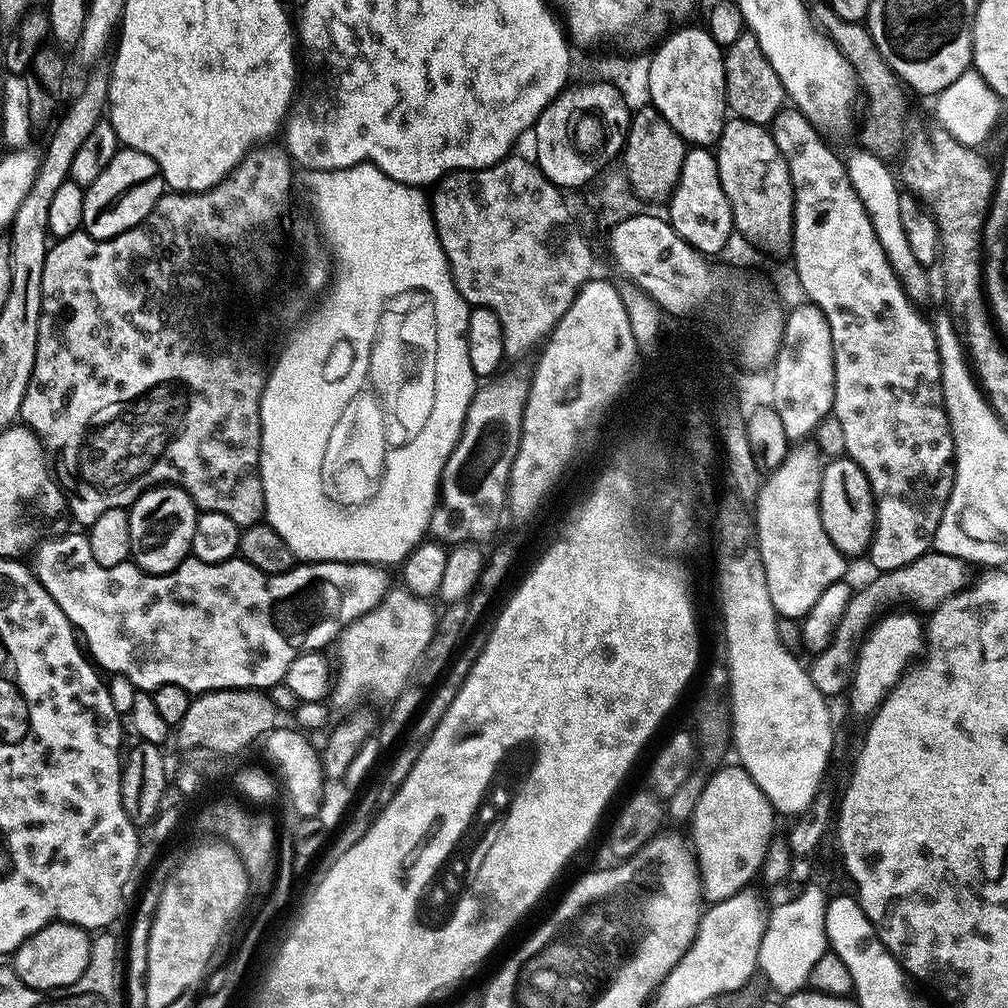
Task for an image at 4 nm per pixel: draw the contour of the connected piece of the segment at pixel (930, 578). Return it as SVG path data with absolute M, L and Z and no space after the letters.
M929 550L908 565L873 575L873 580L865 588L857 587L846 606L843 618L840 619L840 625L836 627L836 635L826 646L826 650L811 657L810 671L814 686L818 686L821 694L829 698L835 698L839 692L847 693L852 686L852 676L856 673L856 660L860 657L860 648L863 647L864 640L872 631L878 617L895 609L899 600L904 603L901 605L917 613L932 613L939 604L946 602L946 598L950 598L966 586L970 578L968 570L969 565L958 557Z

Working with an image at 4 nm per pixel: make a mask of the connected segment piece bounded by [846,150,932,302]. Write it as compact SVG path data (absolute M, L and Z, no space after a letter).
M858 150L852 157L847 157L846 167L848 177L858 194L862 198L862 206L866 206L866 214L874 226L874 234L878 234L878 242L890 262L890 266L905 296L913 302L924 300L931 290L932 284L928 281L929 269L918 258L914 258L914 250L910 250L910 242L906 239L906 232L902 230L902 216L898 210L898 202L902 195L901 185L887 163L879 160L874 154Z

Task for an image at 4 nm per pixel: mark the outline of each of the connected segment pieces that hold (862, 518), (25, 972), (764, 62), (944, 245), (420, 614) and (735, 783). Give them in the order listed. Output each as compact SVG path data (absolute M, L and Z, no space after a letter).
M847 458L828 460L822 474L820 487L820 517L826 538L845 558L862 557L869 551L872 535L876 529L876 498L863 470Z
M48 924L20 944L11 957L10 964L28 988L37 988L40 992L65 988L82 978L82 970L86 970L90 962L92 941L93 937L85 929L73 924Z
M746 30L735 42L723 49L723 54L728 112L737 120L771 125L773 118L785 107L786 97L782 78L774 74L774 66L770 66L766 54L762 54L758 38L754 38L754 34Z
M931 127L907 141L899 161L898 180L932 213L940 235L938 272L943 277L948 270L948 262L960 260L960 256L968 254L974 258L974 264L982 264L981 236L998 176L994 168L979 156L976 148L967 148L944 128Z
M397 586L397 588L393 587L384 596L384 600L377 608L370 610L365 616L355 620L353 624L347 624L344 631L341 632L338 637L338 645L340 644L340 668L338 664L338 671L334 676L334 691L331 693L330 700L333 700L336 704L352 704L359 696L377 696L378 699L385 700L385 702L393 701L399 692L407 685L407 680L410 678L411 671L414 670L415 662L420 658L423 650L426 649L427 644L429 644L431 635L434 634L438 616L435 611L432 613L432 608L428 604L431 603L429 603L427 599L411 595L405 591L403 587Z
M731 763L705 779L704 789L698 798L698 806L694 806L690 821L692 827L690 838L696 853L696 863L700 865L701 883L704 886L705 897L712 902L725 900L745 891L751 885L748 883L755 876L761 875L768 847L774 843L772 831L775 830L778 819L776 809L766 798L766 794L758 790L754 778L750 778L748 771L740 767L739 763Z

